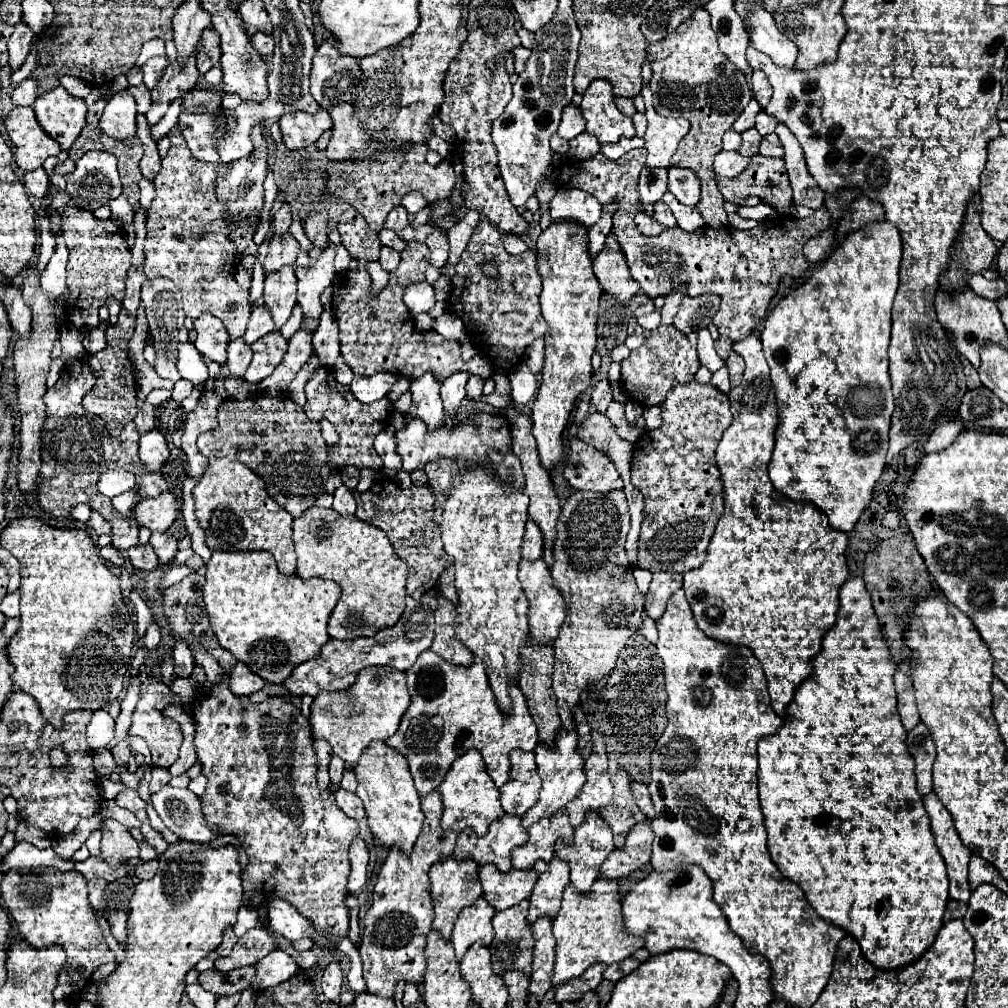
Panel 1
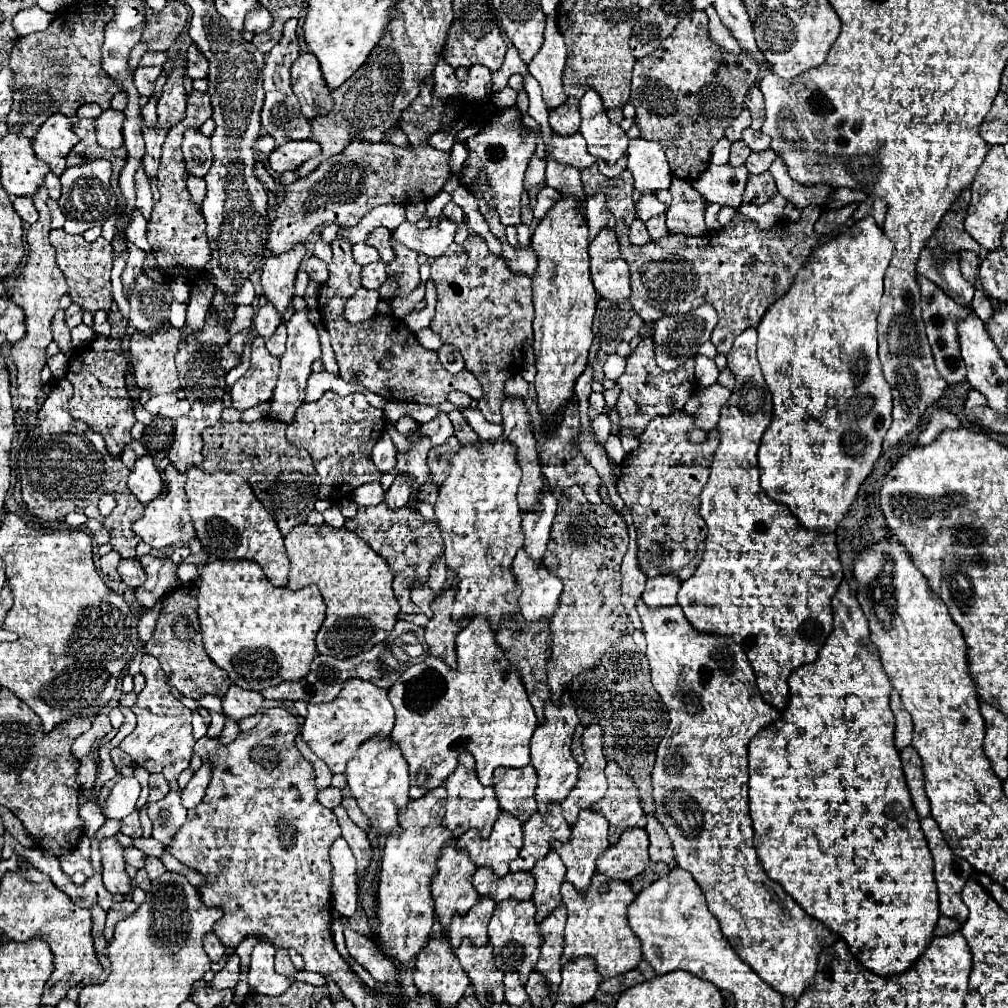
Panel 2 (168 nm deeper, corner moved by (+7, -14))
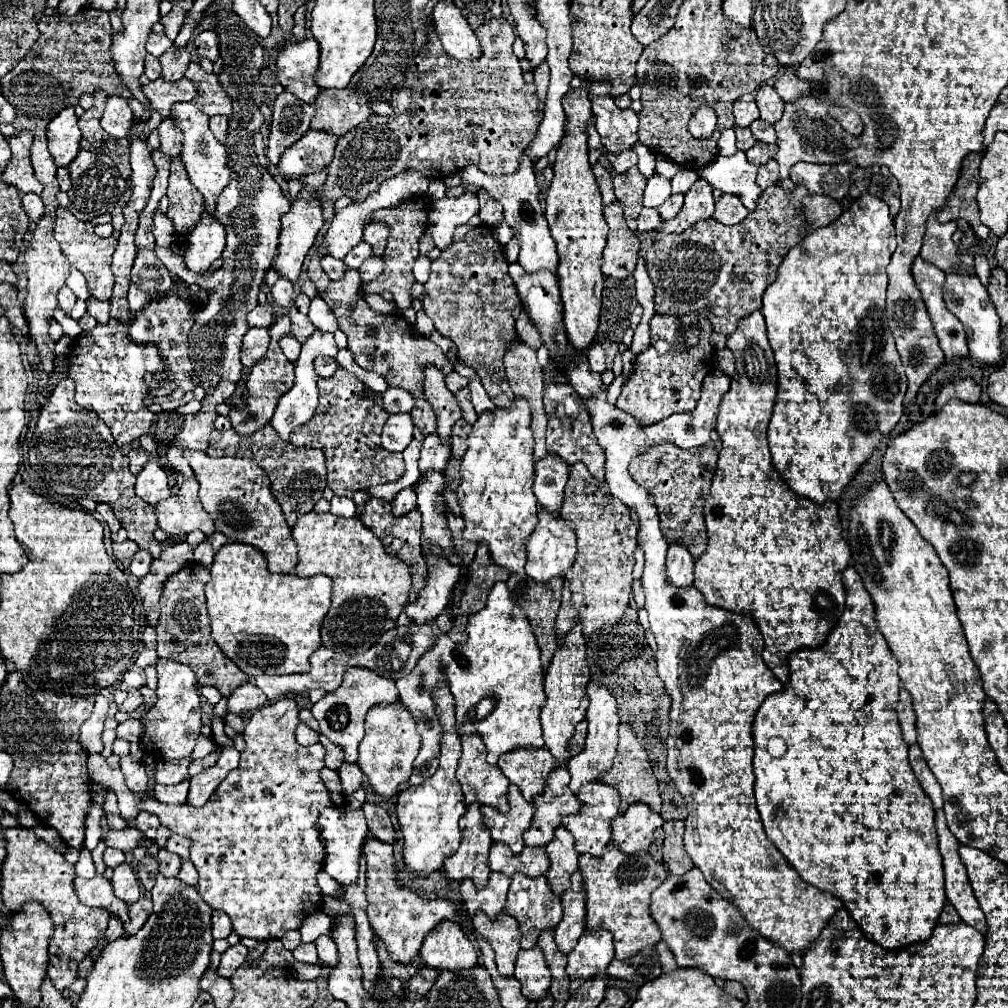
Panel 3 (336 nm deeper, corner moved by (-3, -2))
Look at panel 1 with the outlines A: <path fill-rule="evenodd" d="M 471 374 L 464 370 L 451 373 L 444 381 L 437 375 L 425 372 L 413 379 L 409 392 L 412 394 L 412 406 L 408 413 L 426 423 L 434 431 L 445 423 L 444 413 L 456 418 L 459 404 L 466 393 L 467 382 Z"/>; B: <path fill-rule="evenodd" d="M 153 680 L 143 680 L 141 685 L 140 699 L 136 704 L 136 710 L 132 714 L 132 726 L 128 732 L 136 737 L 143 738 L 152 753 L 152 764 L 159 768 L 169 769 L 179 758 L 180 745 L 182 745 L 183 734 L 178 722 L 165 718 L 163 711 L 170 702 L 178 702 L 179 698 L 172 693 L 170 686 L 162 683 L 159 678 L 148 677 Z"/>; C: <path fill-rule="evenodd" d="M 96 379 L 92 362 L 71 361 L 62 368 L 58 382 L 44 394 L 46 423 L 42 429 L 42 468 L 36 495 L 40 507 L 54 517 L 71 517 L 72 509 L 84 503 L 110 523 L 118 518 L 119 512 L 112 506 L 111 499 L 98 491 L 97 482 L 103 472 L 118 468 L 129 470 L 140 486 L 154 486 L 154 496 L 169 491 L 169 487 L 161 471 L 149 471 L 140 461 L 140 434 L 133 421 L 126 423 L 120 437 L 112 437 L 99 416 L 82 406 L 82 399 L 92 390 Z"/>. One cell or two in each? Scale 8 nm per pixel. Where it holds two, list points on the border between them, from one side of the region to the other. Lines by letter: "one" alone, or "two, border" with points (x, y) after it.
A: two, border (441, 381), (439, 395), (445, 411)
B: one
C: one

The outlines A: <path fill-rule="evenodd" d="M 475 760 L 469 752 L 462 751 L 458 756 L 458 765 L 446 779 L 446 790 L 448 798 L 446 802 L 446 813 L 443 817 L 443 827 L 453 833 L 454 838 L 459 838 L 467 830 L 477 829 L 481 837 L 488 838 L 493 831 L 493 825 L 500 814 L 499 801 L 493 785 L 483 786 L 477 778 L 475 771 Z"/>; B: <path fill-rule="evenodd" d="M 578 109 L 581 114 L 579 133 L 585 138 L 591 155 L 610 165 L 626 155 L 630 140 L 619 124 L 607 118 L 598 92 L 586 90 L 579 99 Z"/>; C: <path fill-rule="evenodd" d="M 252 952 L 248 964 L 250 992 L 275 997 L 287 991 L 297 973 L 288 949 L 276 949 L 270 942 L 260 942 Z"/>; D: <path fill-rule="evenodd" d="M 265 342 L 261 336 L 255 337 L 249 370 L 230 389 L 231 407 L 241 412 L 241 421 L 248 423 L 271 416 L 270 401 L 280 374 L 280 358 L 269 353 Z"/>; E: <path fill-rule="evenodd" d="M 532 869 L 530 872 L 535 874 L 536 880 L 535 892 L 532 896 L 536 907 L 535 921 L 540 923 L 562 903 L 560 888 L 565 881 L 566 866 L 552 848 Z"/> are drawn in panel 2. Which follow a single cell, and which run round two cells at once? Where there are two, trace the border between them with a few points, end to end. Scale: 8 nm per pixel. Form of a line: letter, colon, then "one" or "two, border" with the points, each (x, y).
A: one
B: one
C: two, border (276, 949), (273, 958), (274, 969), (279, 974), (291, 979)
D: two, border (269, 402), (261, 402), (245, 409), (241, 413)
E: one

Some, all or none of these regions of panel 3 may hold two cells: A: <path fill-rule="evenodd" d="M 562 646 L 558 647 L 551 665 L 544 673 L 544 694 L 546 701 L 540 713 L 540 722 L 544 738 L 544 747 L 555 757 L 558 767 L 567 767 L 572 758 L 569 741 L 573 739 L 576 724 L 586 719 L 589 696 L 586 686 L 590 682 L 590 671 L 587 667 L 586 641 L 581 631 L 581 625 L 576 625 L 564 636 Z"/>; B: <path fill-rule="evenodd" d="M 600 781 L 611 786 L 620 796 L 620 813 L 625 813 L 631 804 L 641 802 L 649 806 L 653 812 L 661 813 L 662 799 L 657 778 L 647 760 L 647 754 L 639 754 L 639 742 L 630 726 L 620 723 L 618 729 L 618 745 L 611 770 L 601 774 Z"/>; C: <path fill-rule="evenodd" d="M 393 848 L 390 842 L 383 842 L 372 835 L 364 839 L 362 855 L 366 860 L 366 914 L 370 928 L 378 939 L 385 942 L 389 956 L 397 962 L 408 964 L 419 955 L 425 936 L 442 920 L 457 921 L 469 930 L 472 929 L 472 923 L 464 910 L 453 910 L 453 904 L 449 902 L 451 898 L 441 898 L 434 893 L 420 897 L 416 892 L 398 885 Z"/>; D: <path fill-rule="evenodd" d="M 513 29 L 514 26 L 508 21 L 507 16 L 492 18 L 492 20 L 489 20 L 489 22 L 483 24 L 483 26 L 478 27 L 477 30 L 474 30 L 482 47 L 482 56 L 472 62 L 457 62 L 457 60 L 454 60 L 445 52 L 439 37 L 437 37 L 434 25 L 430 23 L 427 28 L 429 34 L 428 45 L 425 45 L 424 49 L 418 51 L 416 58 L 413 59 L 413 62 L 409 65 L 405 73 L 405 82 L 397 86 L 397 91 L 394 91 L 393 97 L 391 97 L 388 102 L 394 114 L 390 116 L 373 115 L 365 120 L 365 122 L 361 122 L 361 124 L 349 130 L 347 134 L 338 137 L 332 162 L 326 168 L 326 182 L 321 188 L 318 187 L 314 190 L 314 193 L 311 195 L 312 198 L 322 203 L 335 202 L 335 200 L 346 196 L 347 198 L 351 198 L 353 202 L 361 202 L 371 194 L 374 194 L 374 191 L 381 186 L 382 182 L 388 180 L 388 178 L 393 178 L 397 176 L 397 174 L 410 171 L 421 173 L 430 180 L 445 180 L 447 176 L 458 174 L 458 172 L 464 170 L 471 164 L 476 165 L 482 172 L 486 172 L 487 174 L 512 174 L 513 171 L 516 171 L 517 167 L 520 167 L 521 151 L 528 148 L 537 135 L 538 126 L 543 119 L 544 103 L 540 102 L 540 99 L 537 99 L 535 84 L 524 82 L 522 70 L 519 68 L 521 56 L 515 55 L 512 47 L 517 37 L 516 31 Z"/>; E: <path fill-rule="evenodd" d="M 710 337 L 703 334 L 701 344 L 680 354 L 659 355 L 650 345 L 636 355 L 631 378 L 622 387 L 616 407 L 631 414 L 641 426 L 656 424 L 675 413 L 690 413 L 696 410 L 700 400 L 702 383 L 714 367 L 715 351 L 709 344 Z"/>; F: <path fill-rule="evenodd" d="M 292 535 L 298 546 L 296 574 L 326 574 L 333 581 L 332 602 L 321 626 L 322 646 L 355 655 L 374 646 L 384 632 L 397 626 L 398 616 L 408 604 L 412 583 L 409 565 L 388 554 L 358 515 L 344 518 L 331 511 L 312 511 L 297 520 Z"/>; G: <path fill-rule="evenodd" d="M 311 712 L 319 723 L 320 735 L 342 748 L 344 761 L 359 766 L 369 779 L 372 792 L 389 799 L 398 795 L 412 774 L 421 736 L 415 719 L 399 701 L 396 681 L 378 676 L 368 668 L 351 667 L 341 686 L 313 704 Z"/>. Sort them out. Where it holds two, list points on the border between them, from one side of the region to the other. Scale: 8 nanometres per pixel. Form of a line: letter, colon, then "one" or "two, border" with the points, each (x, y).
A: one
B: one
C: one
D: one
E: one
F: one
G: two, border (398, 701), (378, 702), (366, 714), (363, 724), (363, 736), (357, 747), (356, 763)

